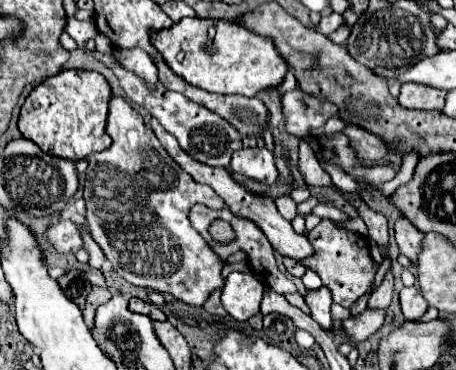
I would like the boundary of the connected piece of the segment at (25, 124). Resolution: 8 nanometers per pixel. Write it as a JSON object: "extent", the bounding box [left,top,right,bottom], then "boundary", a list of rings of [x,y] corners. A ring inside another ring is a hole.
{"extent":[18,69,112,161],"boundary":[[[62,69],[56,77],[42,81],[30,91],[20,111],[18,129],[48,155],[72,161],[84,159],[90,153],[108,149],[112,143],[106,133],[110,93],[110,85],[100,73]]]}

